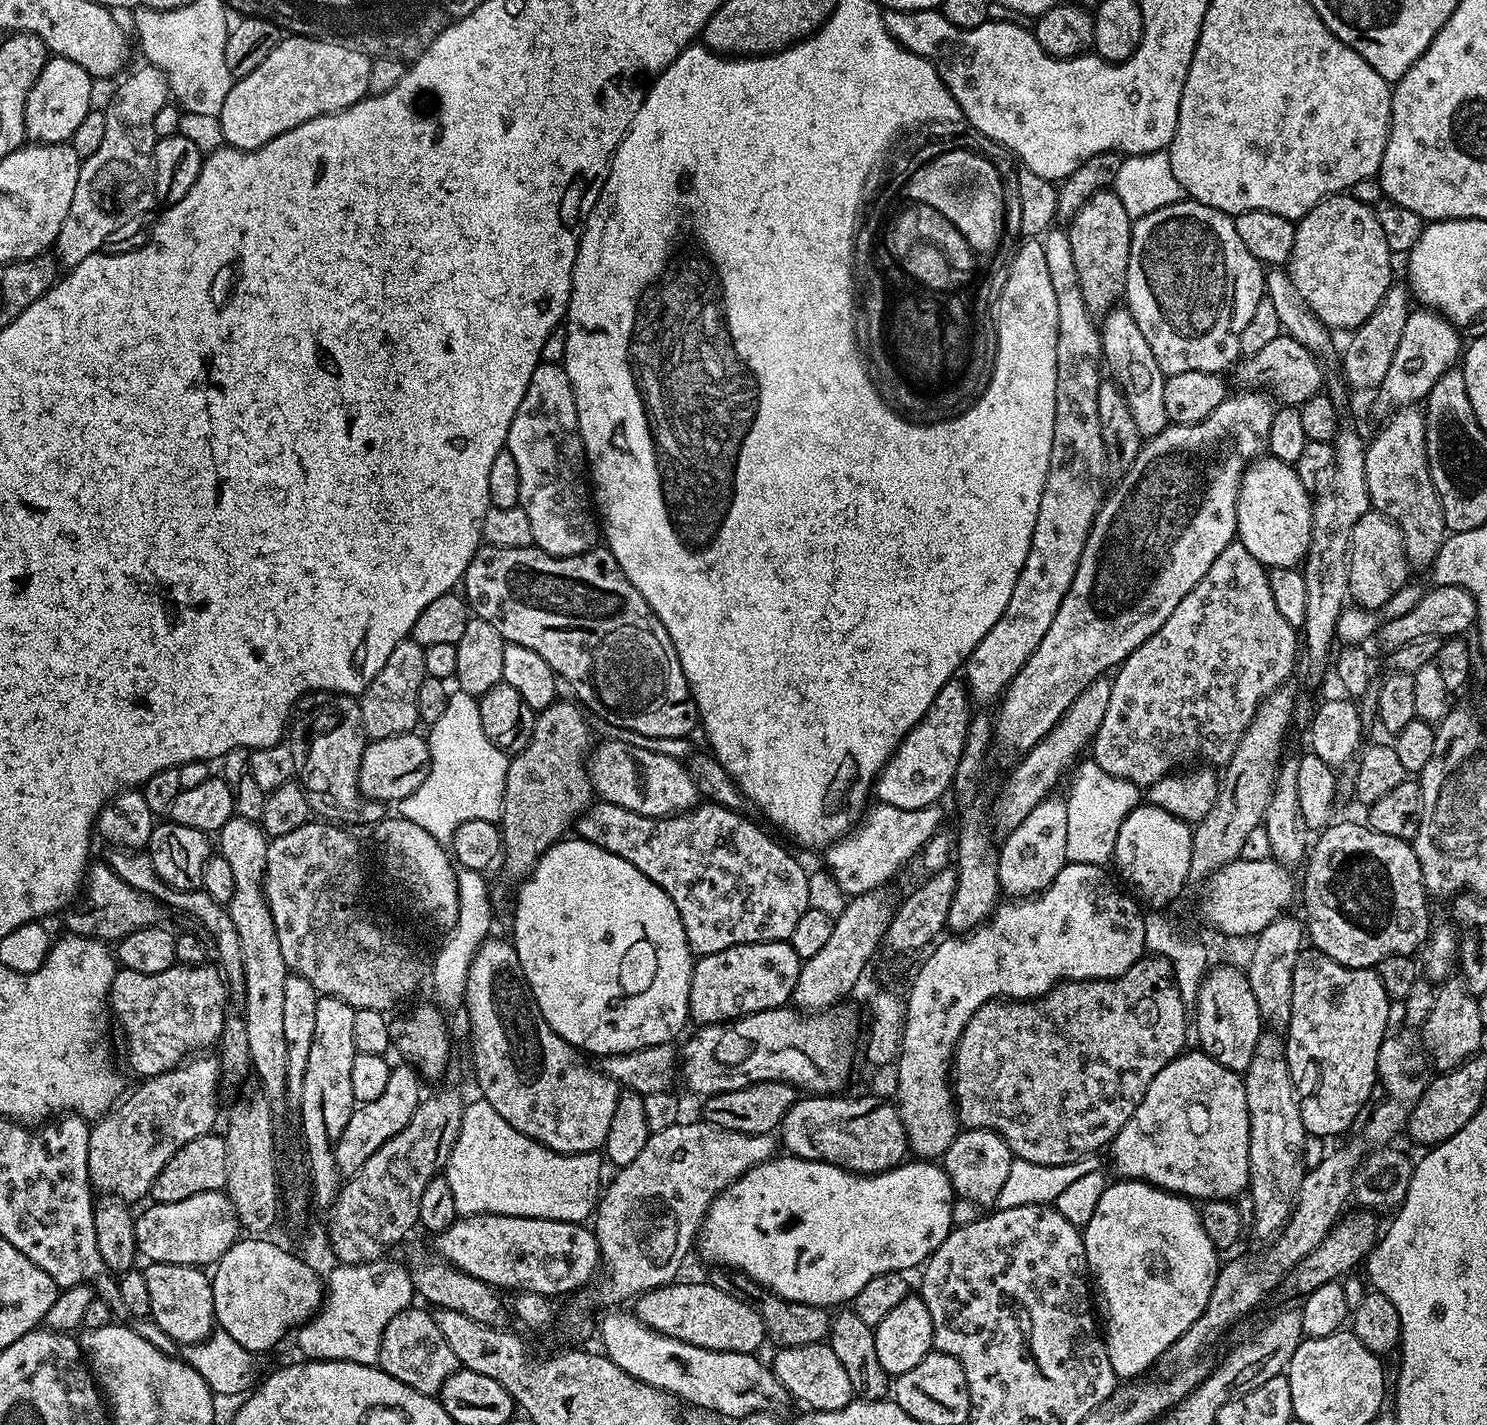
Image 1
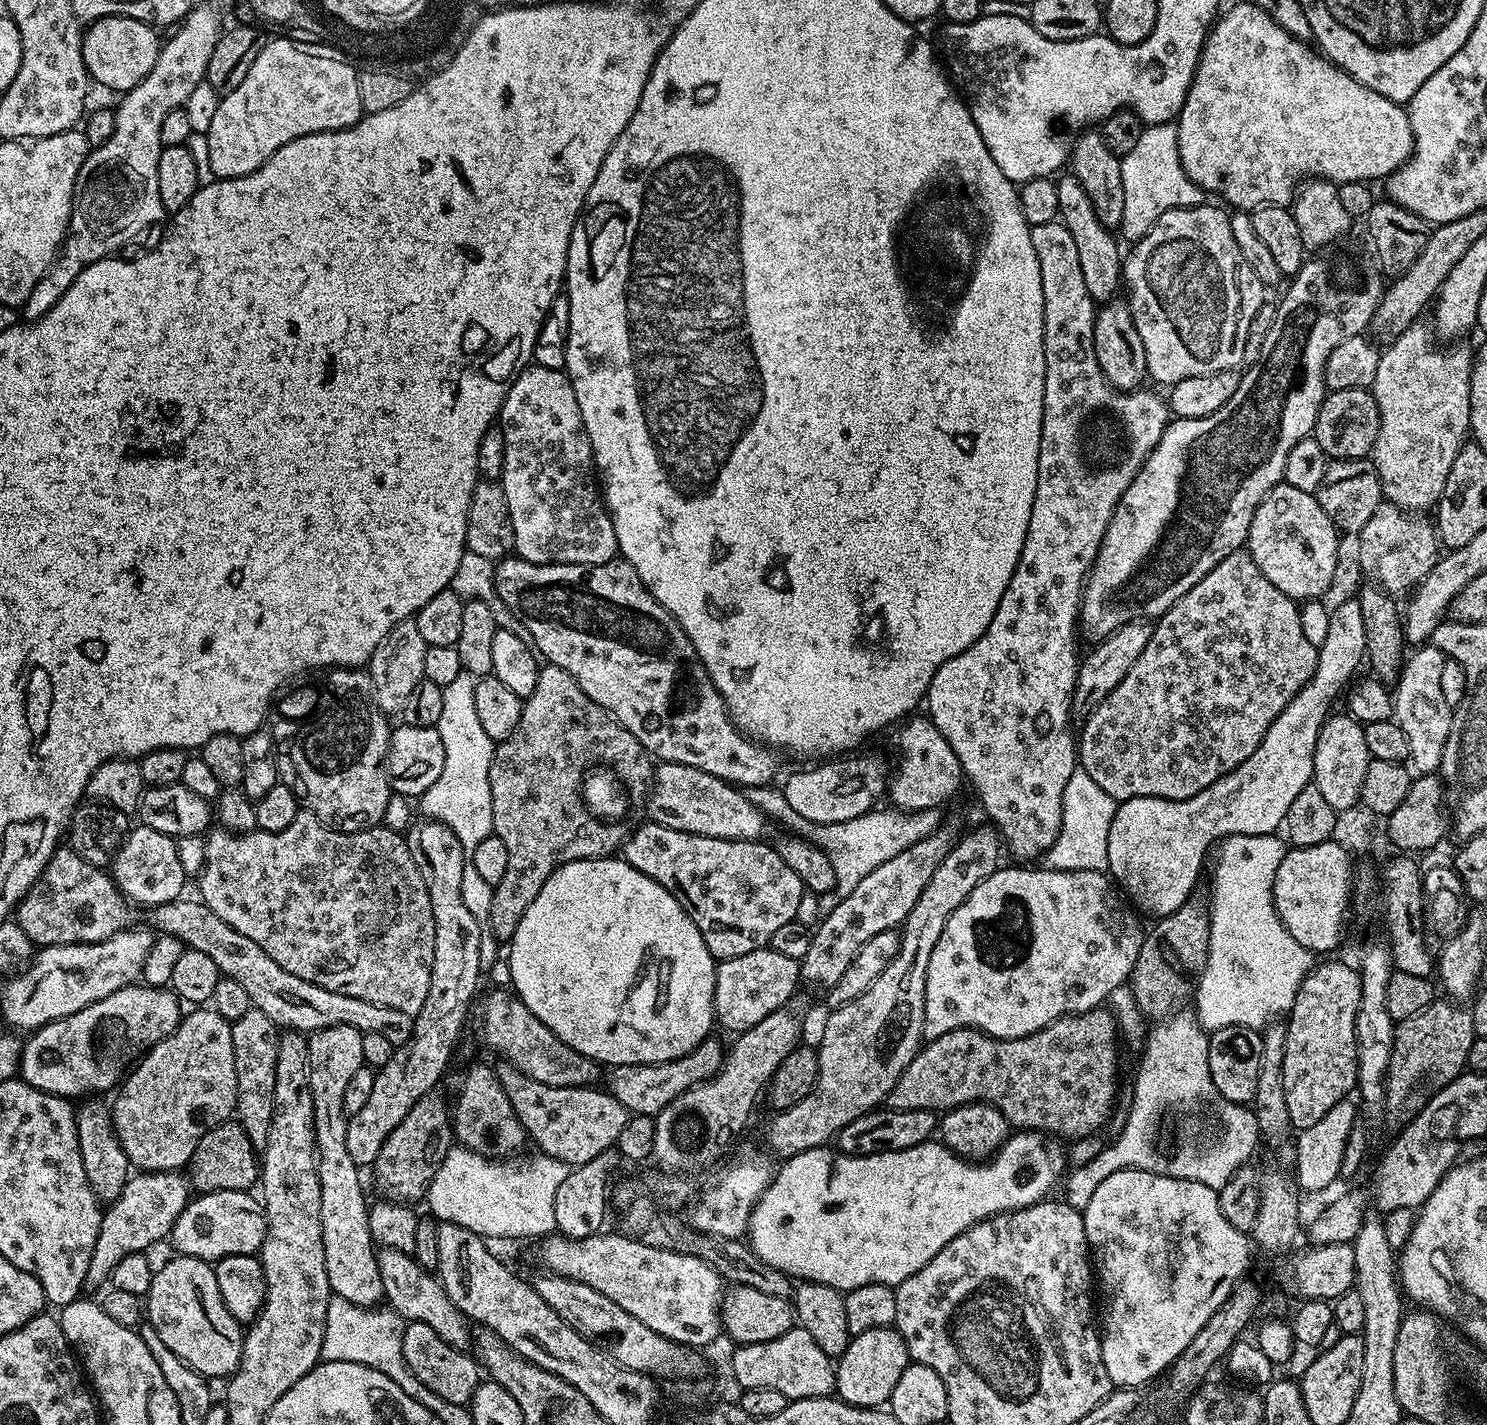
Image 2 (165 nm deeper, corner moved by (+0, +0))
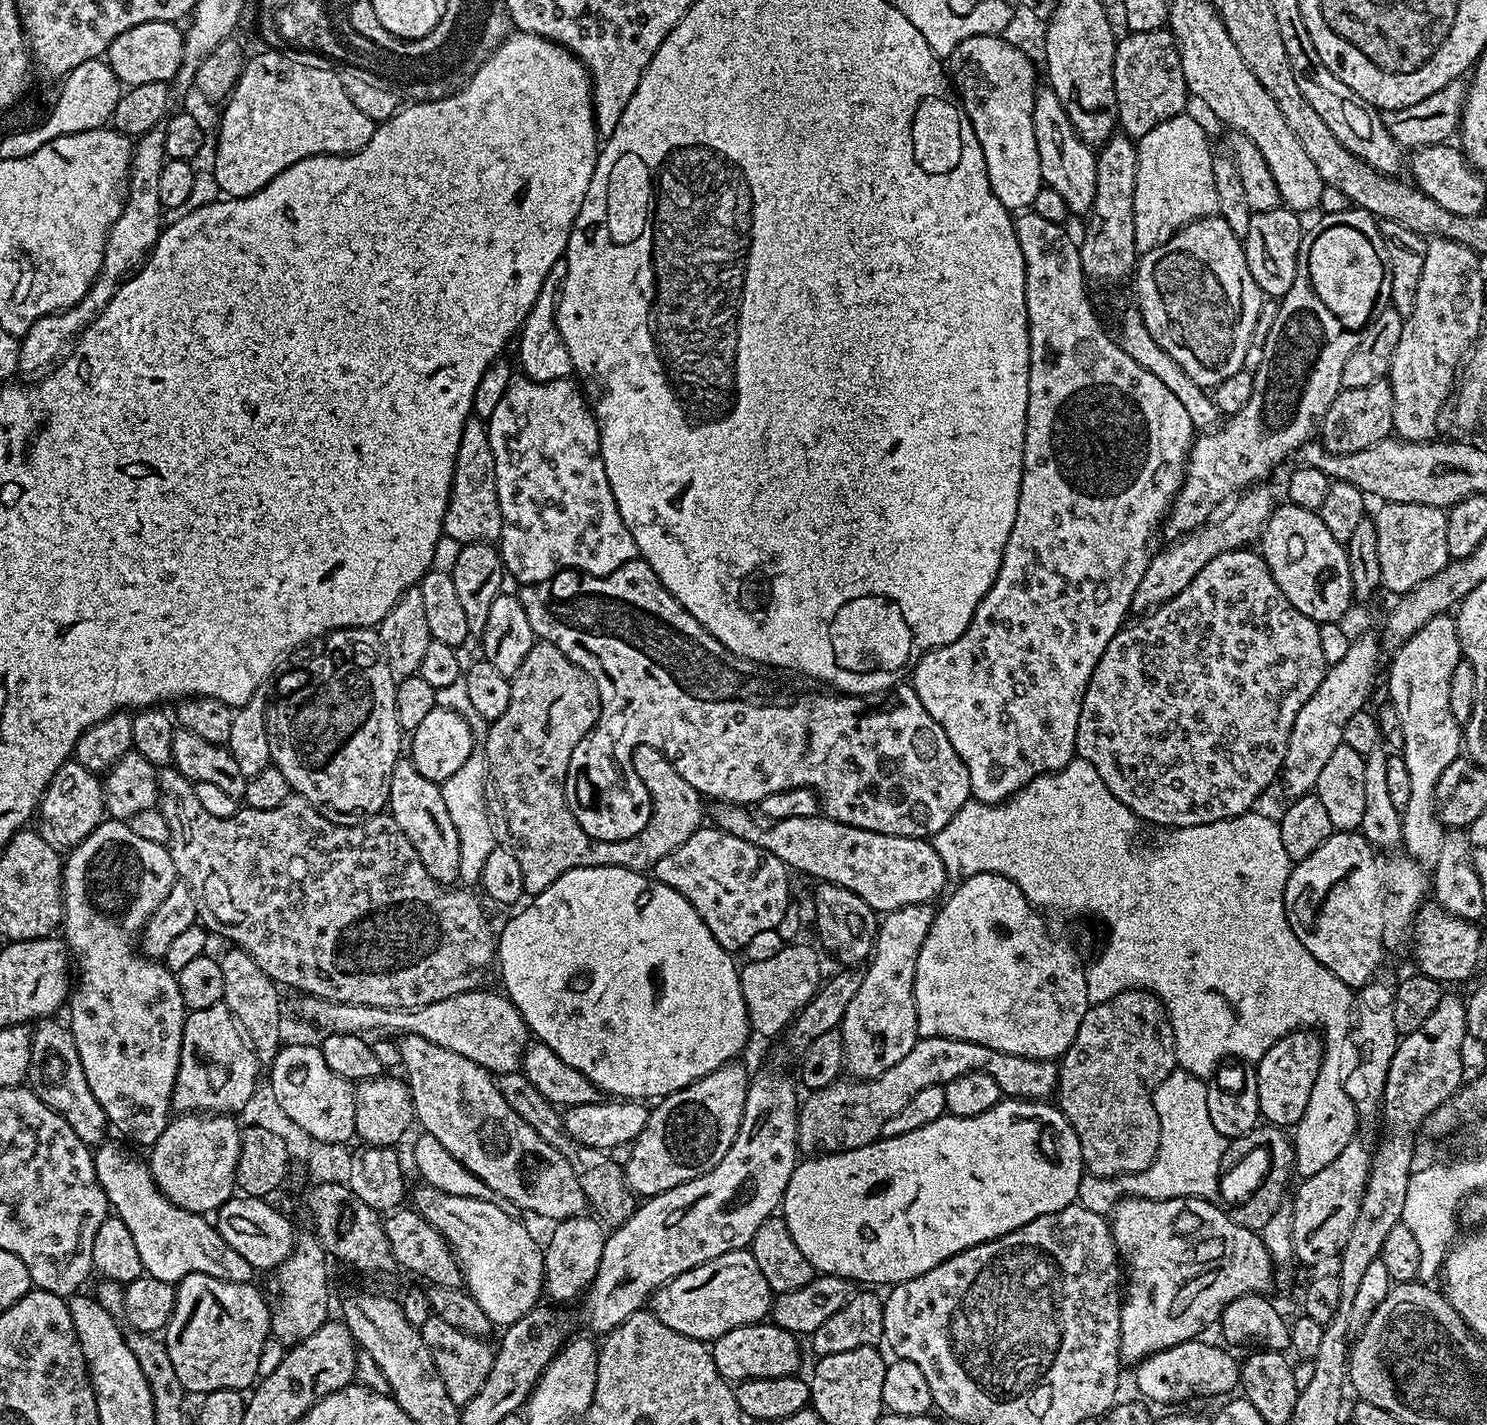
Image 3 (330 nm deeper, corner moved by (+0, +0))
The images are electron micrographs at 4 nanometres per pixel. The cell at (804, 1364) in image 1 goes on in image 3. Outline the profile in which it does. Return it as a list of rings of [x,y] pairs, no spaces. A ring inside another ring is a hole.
[[[761,1322],[738,1326],[726,1334],[719,1336],[711,1345],[710,1351],[714,1358],[714,1366],[718,1366],[718,1374],[729,1382],[741,1380],[757,1380],[758,1378],[782,1378],[797,1375],[800,1368],[800,1344],[796,1333],[782,1330],[777,1324]]]

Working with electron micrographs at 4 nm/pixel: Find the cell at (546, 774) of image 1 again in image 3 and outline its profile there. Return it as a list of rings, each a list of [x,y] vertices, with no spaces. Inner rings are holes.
[[[537,642],[533,644],[530,654],[526,654],[526,662],[522,662],[518,674],[511,677],[511,682],[510,706],[506,706],[502,718],[487,725],[488,737],[482,745],[484,760],[488,764],[484,793],[497,845],[510,849],[514,858],[518,858],[524,890],[529,897],[546,890],[572,868],[625,868],[647,873],[655,869],[656,863],[666,858],[670,850],[678,850],[678,846],[682,846],[682,842],[686,842],[686,838],[690,838],[690,834],[694,834],[705,823],[706,804],[700,792],[694,790],[694,786],[690,786],[690,782],[686,782],[686,778],[682,778],[682,774],[678,774],[678,770],[674,770],[671,762],[661,752],[654,750],[654,746],[639,744],[632,752],[632,765],[638,780],[652,796],[650,822],[646,822],[644,829],[634,834],[634,838],[618,842],[590,838],[590,834],[578,826],[566,802],[564,787],[574,746],[586,738],[600,717],[600,695],[594,678],[590,678],[586,670],[574,666],[574,662],[570,662],[570,658],[566,658],[558,646]]]

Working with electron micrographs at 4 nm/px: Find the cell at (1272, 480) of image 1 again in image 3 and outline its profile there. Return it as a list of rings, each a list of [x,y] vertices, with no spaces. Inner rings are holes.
[[[1281,503],[1272,509],[1272,516],[1260,533],[1258,551],[1274,582],[1278,582],[1278,590],[1282,590],[1282,594],[1290,598],[1290,606],[1302,610],[1306,618],[1319,625],[1335,624],[1350,612],[1354,599],[1345,545],[1326,530],[1319,514],[1302,510],[1302,506]]]

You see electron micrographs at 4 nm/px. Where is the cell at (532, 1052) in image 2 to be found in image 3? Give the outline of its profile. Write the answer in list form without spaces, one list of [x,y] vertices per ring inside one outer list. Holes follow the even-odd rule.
[[[503,991],[463,992],[442,1002],[430,1002],[421,1008],[379,1008],[378,1006],[358,1006],[357,1004],[339,1004],[333,1000],[323,1000],[307,994],[299,997],[296,1008],[304,1020],[324,1028],[325,1033],[338,1034],[384,1034],[389,1028],[392,1034],[418,1036],[478,1062],[478,1066],[487,1068],[493,1074],[515,1072],[521,1067],[524,1052],[530,1043],[528,1023]]]

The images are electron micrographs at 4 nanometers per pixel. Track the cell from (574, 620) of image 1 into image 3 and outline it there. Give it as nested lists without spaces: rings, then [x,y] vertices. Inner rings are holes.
[[[637,558],[626,562],[622,566],[618,566],[618,570],[605,576],[590,576],[587,572],[575,570],[557,572],[548,580],[543,580],[537,584],[523,585],[519,589],[518,595],[522,602],[522,610],[526,610],[526,619],[530,621],[530,626],[536,637],[543,643],[558,646],[558,650],[562,650],[562,654],[566,654],[566,658],[570,658],[570,662],[574,662],[574,666],[586,670],[586,674],[590,674],[590,678],[594,678],[594,682],[598,686],[600,717],[593,728],[588,731],[586,738],[582,738],[582,742],[578,742],[578,746],[574,746],[574,754],[570,754],[570,770],[566,770],[566,786],[564,787],[566,802],[570,806],[578,826],[582,826],[582,830],[586,834],[590,834],[590,838],[605,840],[606,842],[618,842],[626,838],[634,838],[634,834],[641,832],[646,826],[646,822],[650,822],[652,796],[646,790],[646,786],[636,779],[636,771],[632,765],[632,752],[639,744],[654,746],[654,750],[661,752],[674,766],[674,770],[678,770],[678,774],[682,774],[682,778],[686,778],[686,782],[690,782],[690,786],[694,786],[694,790],[700,792],[701,797],[713,796],[711,799],[716,802],[756,806],[759,805],[762,798],[766,798],[770,794],[778,794],[782,790],[790,790],[791,788],[810,788],[816,793],[819,807],[828,819],[878,834],[919,836],[921,838],[936,836],[938,830],[942,830],[942,826],[946,826],[946,822],[950,822],[950,818],[954,818],[954,814],[958,814],[958,810],[962,810],[962,806],[967,804],[972,796],[970,774],[966,770],[962,758],[958,758],[958,750],[954,750],[954,746],[950,746],[950,738],[946,738],[946,730],[942,730],[942,726],[938,726],[938,722],[934,722],[934,718],[930,718],[930,714],[926,714],[926,706],[922,706],[922,702],[911,683],[901,683],[891,689],[883,698],[871,700],[863,696],[841,694],[835,690],[821,690],[819,687],[809,686],[799,679],[796,679],[797,681],[783,680],[780,677],[783,675],[777,669],[756,664],[752,660],[747,660],[730,650],[726,650],[726,646],[722,646],[722,642],[718,642],[718,638],[709,634],[680,605],[678,598],[669,594],[666,586],[662,586],[658,574],[654,574],[652,567],[642,559]]]

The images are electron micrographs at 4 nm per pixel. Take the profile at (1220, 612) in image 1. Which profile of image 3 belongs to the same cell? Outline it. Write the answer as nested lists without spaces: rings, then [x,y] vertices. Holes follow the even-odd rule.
[[[1247,547],[1210,558],[1210,562],[1206,562],[1206,566],[1198,570],[1186,590],[1134,620],[1125,623],[1120,632],[1110,638],[1102,658],[1098,658],[1098,666],[1094,666],[1094,674],[1082,698],[1082,714],[1078,714],[1076,756],[1090,762],[1090,766],[1098,770],[1098,778],[1106,782],[1106,790],[1110,790],[1110,794],[1114,794],[1114,798],[1118,798],[1122,806],[1126,806],[1141,821],[1149,820],[1152,824],[1160,824],[1156,826],[1164,830],[1222,822],[1253,811],[1257,807],[1256,799],[1275,780],[1277,783],[1284,766],[1294,718],[1298,718],[1298,710],[1302,710],[1302,706],[1310,702],[1314,690],[1322,686],[1322,678],[1330,667],[1326,658],[1322,658],[1320,625],[1306,618],[1302,610],[1294,610],[1294,606],[1290,606],[1290,598],[1286,598],[1286,594],[1278,590],[1278,582],[1274,582],[1264,557],[1259,551],[1249,550]]]

